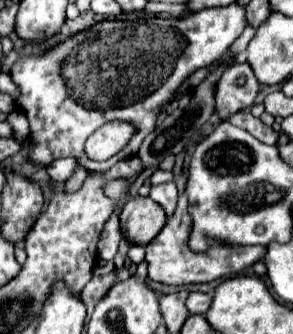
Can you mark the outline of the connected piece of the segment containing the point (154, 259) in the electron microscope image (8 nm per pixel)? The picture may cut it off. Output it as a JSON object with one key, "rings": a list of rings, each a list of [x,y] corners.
{"rings":[[[180,194],[174,218],[166,222],[162,232],[146,246],[146,260],[148,260],[148,276],[162,284],[200,284],[188,280],[218,280],[238,276],[248,272],[256,262],[262,262],[266,256],[264,246],[248,246],[248,248],[232,248],[232,244],[212,244],[208,252],[192,252],[188,248],[188,236],[192,234],[192,218],[188,216],[188,196]]]}

